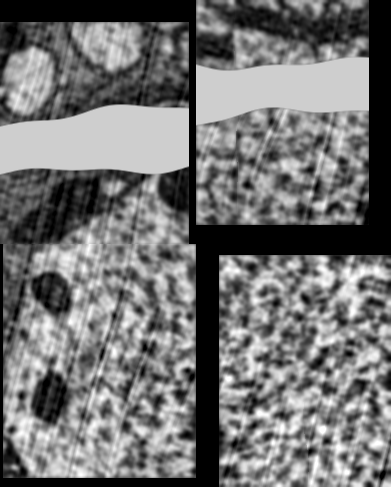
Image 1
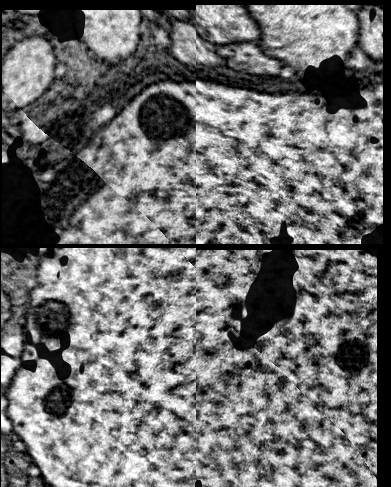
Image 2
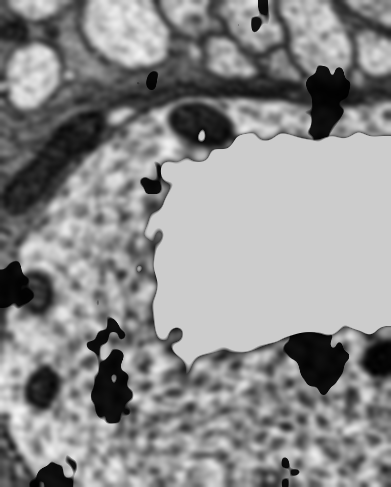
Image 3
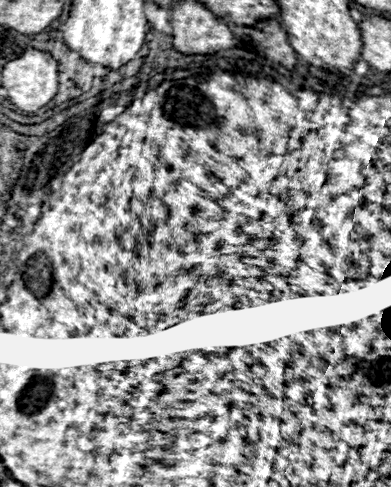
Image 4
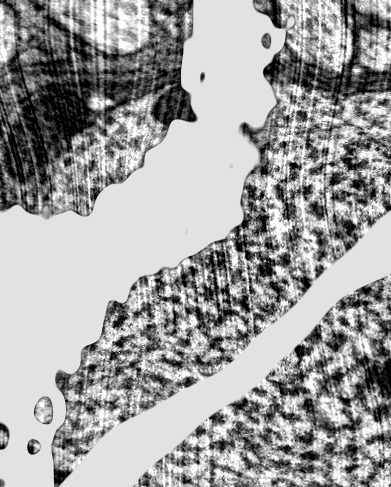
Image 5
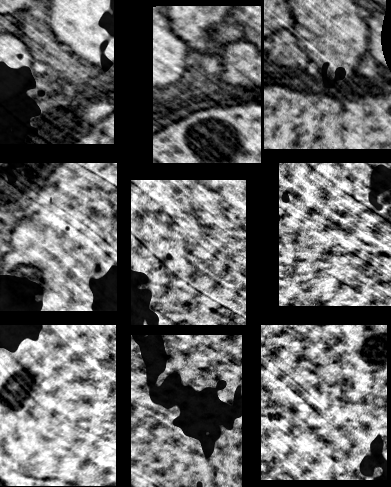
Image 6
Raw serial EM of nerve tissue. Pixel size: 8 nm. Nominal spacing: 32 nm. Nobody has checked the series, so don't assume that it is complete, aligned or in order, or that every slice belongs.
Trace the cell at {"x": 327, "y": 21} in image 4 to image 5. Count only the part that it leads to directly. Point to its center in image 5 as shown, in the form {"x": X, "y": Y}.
{"x": 312, "y": 24}

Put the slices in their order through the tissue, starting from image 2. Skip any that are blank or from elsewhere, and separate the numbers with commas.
2, 6, 3, 1, 5, 4

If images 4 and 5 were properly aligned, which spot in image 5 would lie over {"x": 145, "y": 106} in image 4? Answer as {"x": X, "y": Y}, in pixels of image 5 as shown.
{"x": 142, "y": 107}

